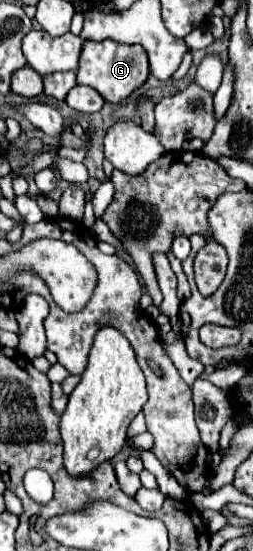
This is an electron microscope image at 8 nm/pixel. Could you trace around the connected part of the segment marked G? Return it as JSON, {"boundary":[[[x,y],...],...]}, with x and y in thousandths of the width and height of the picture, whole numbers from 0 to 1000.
{"boundary":[[[407,73],[407,76],[328,76],[312,123],[304,123],[304,152],[360,156],[383,163],[423,185],[478,185],[502,178],[534,160],[549,160],[589,138],[589,113],[581,98],[549,80],[478,80],[455,73]]]}

